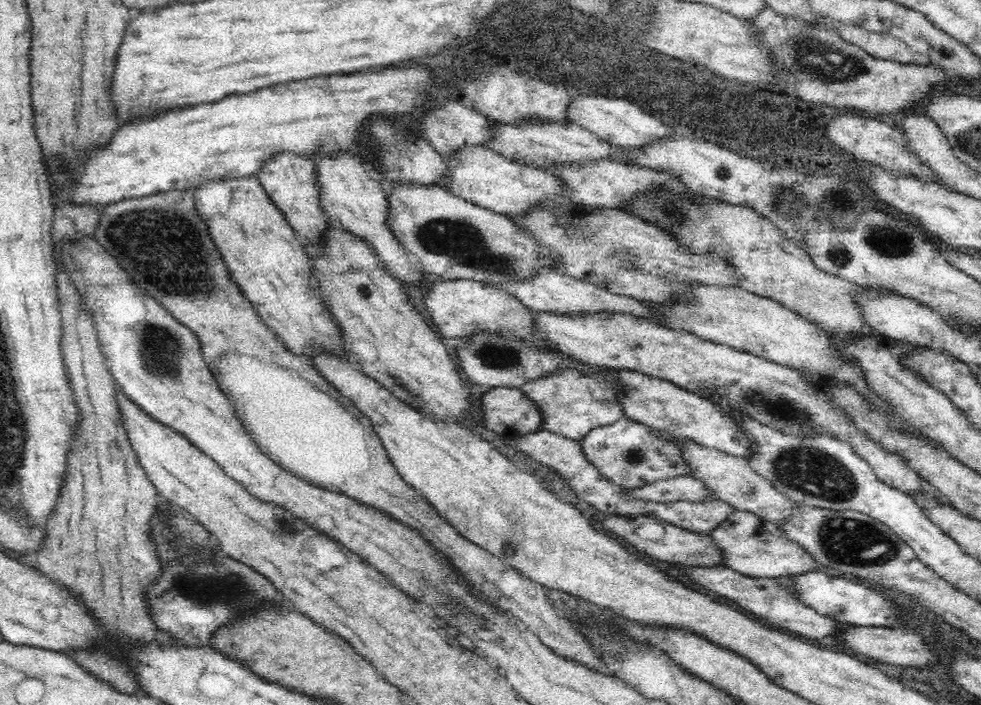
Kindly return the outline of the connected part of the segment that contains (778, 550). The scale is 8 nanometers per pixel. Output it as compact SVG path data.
M735 511L710 534L722 549L725 566L750 577L795 577L824 568L804 547L790 540L780 526L747 511Z

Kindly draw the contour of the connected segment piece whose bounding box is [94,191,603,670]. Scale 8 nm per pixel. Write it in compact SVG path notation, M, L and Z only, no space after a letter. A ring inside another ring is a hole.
M168 191L137 199L124 199L118 203L103 205L101 210L102 216L94 238L116 257L138 288L146 291L180 324L186 325L199 337L206 364L235 406L237 416L247 433L266 456L292 475L316 487L360 500L360 503L384 511L392 519L417 528L428 543L433 543L440 553L448 556L448 561L461 570L465 581L477 592L481 592L483 598L506 610L506 613L516 615L528 627L528 631L538 636L548 648L560 656L577 660L588 668L603 669L596 651L590 647L584 635L558 612L547 595L545 586L502 563L502 560L467 540L444 521L428 500L402 479L371 420L312 366L312 360L304 355L291 354L284 346L275 331L261 319L261 315L240 287L234 284L230 270L212 240L208 225L199 215L190 191Z

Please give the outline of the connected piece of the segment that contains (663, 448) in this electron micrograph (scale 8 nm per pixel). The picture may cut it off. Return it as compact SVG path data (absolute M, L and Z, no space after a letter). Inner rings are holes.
M621 418L614 424L594 428L582 440L586 458L606 479L626 490L644 488L658 481L684 476L692 477L691 466L683 455L687 439L680 439L642 424L631 418Z

